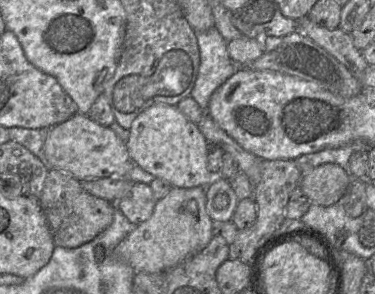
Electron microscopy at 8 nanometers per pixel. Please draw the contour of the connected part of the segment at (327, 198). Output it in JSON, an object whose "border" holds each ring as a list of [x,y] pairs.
{"border":[[[325,163],[303,175],[300,187],[310,203],[320,206],[336,204],[346,193],[349,176],[334,163]]]}

